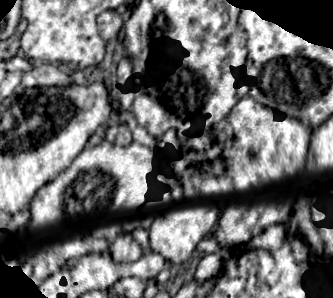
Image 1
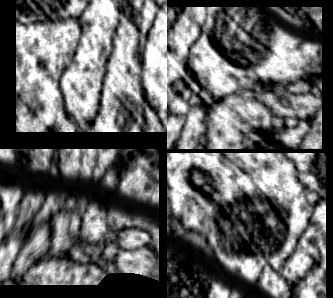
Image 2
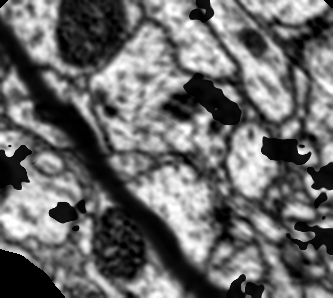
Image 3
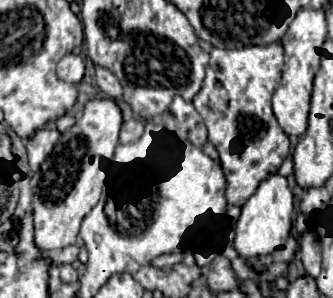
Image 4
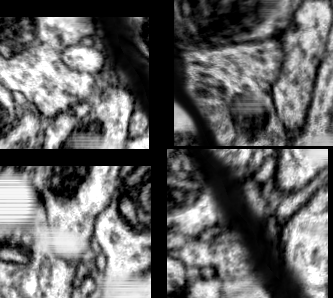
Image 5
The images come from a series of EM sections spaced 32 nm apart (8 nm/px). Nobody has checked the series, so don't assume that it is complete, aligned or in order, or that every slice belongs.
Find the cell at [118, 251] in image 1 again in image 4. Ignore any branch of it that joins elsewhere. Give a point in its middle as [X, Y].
[220, 277]

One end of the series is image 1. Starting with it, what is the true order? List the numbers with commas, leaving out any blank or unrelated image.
1, 2, 3, 4, 5

